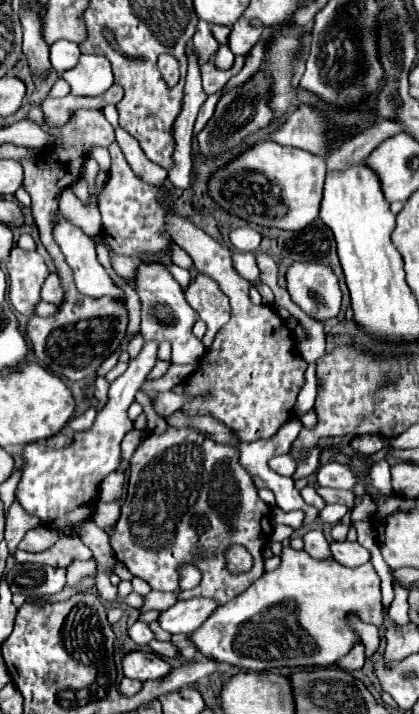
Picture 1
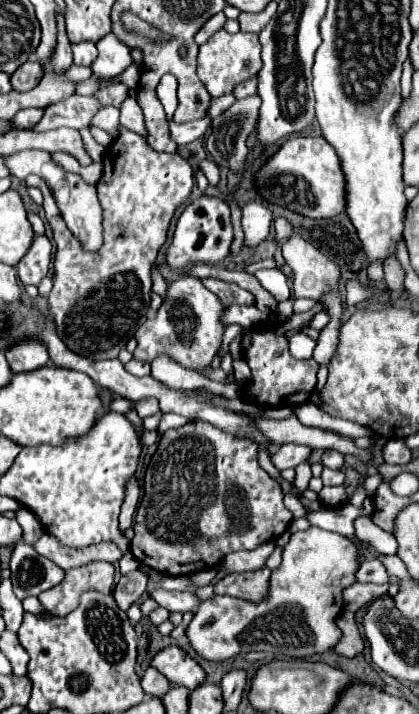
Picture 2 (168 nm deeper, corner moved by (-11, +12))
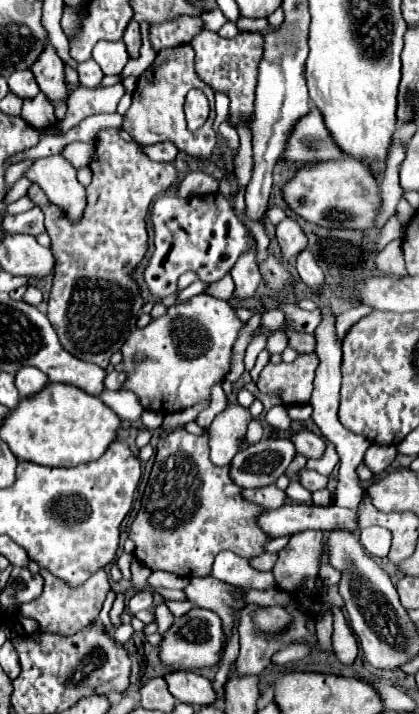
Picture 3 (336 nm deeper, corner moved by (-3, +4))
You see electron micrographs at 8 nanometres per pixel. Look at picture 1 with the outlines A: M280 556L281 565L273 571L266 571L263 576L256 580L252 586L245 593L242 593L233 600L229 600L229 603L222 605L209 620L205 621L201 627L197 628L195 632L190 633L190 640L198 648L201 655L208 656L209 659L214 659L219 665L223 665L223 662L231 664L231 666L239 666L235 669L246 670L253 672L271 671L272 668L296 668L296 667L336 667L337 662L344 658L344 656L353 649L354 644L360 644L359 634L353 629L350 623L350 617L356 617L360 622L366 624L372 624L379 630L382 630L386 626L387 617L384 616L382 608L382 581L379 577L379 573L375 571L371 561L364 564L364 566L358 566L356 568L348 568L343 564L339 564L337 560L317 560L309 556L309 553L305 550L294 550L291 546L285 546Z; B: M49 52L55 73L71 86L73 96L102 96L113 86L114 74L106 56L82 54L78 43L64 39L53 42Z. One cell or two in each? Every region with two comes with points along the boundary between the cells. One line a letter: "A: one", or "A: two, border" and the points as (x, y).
A: one
B: two, border (82, 54), (75, 65), (60, 75)

